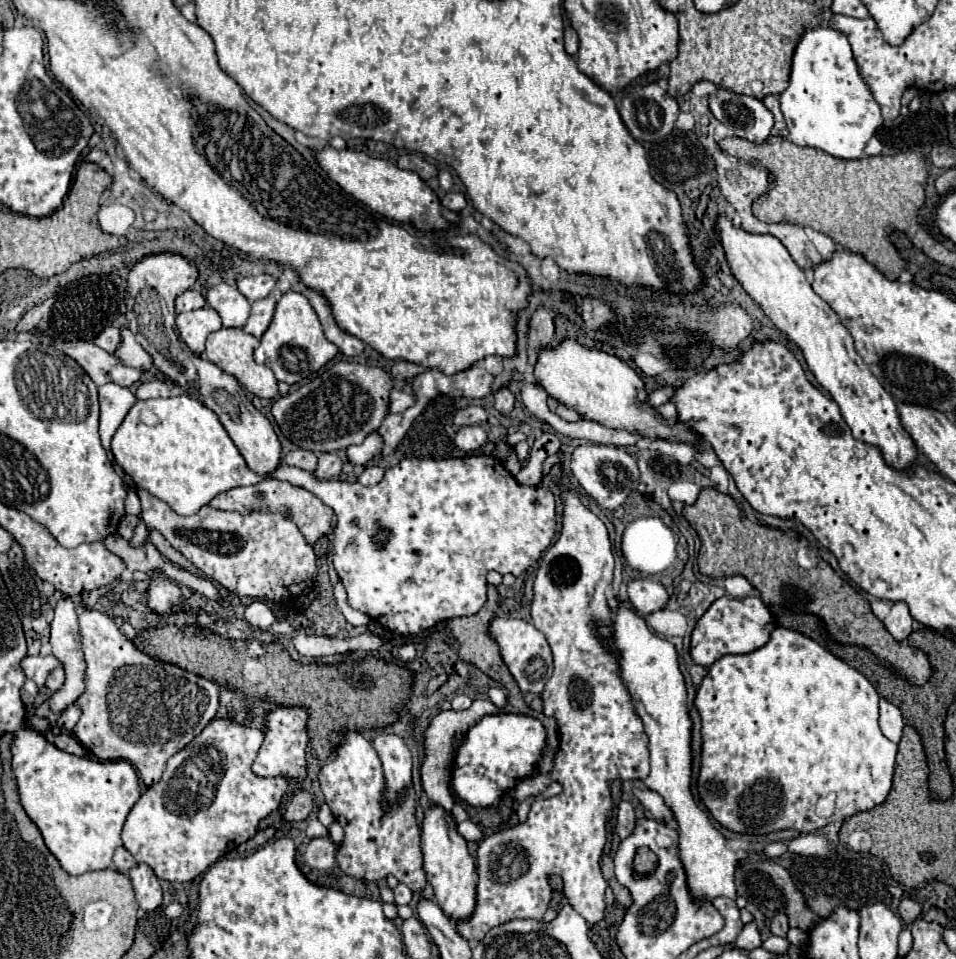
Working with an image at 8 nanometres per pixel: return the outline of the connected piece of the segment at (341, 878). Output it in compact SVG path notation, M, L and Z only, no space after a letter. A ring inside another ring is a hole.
M300 851L296 855L296 865L298 869L304 873L304 877L314 883L314 885L320 885L320 887L332 887L332 889L338 889L342 893L348 893L348 895L356 895L356 897L364 897L366 895L366 887L362 881L346 875L340 871L338 865L334 865L332 869L328 871L318 871L318 869L312 869L308 867L306 863L300 865Z

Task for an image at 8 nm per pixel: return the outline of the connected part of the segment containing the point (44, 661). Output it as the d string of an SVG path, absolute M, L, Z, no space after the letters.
M38 655L38 657L26 657L22 661L22 669L24 669L26 677L32 679L36 685L44 683L44 679L48 677L48 673L52 669L56 669L56 667L62 667L62 663L54 655L46 655L46 657L42 657L42 655Z

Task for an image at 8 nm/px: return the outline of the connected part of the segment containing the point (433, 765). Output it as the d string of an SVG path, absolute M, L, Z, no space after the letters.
M476 699L470 709L464 711L440 711L430 725L424 731L424 761L422 761L422 785L424 791L430 799L432 805L440 805L446 811L452 811L454 807L454 799L450 795L448 789L448 781L450 781L450 749L452 749L452 739L454 735L466 733L476 721L480 721L484 715L492 715L498 713L496 705L490 699Z

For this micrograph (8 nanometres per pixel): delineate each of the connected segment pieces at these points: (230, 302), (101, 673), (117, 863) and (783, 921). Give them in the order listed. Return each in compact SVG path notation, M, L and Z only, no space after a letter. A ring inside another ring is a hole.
M228 283L208 289L206 301L212 309L218 309L224 327L244 327L250 317L248 299Z
M86 609L78 615L80 631L82 631L82 649L86 659L84 673L84 693L76 699L82 715L72 733L76 739L98 759L102 761L128 761L138 771L142 783L146 787L160 781L166 761L184 749L216 715L218 711L218 685L196 675L184 671L172 663L158 661L146 653L142 653L102 611Z
M124 847L116 849L116 853L114 853L114 867L120 873L128 873L132 867L136 867L136 859Z
M778 913L778 915L770 921L770 931L772 931L774 935L778 935L778 937L785 938L789 928L788 917L786 917L784 913Z

